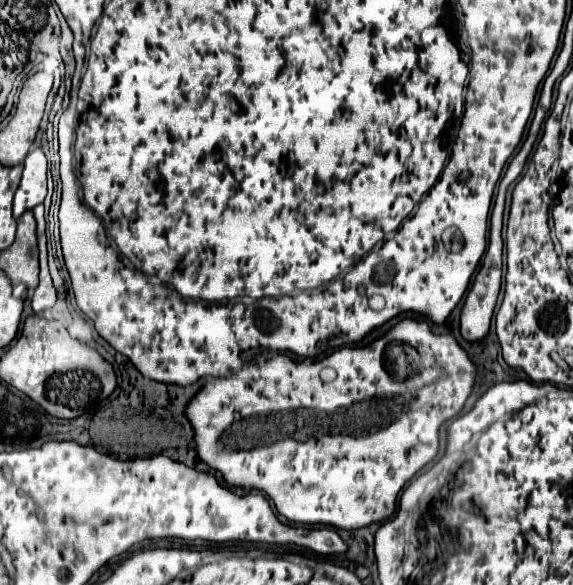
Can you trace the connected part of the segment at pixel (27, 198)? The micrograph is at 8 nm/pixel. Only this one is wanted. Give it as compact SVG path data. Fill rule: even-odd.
M33 149L25 157L25 169L21 177L21 185L15 193L13 215L21 217L25 211L45 201L47 195L47 159L41 149Z

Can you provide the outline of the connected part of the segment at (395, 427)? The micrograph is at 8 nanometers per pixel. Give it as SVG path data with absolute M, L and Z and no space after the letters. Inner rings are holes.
M404 318L399 321L387 335L381 339L375 339L371 344L359 349L337 349L335 353L327 355L321 361L313 361L313 359L305 359L305 361L291 361L285 355L275 355L269 361L257 363L253 367L247 369L239 369L237 373L231 373L229 377L221 377L221 379L209 379L205 383L205 387L191 399L191 403L187 405L187 419L193 423L193 431L195 431L195 443L197 443L197 453L199 459L203 459L211 469L221 471L223 479L231 485L231 487L243 487L243 489L259 489L265 491L273 503L275 509L289 521L293 523L305 523L305 525L333 525L339 529L361 529L367 527L371 521L383 521L389 519L393 515L393 505L395 505L395 497L399 495L399 491L403 489L403 485L421 469L425 467L439 449L439 427L443 421L451 419L453 415L457 415L465 403L465 399L469 397L471 389L473 389L473 379L475 379L475 365L471 363L471 359L467 357L467 353L459 347L459 343L455 341L453 335L433 335L430 325L426 319ZM377 353L383 357L383 363L375 363Z

